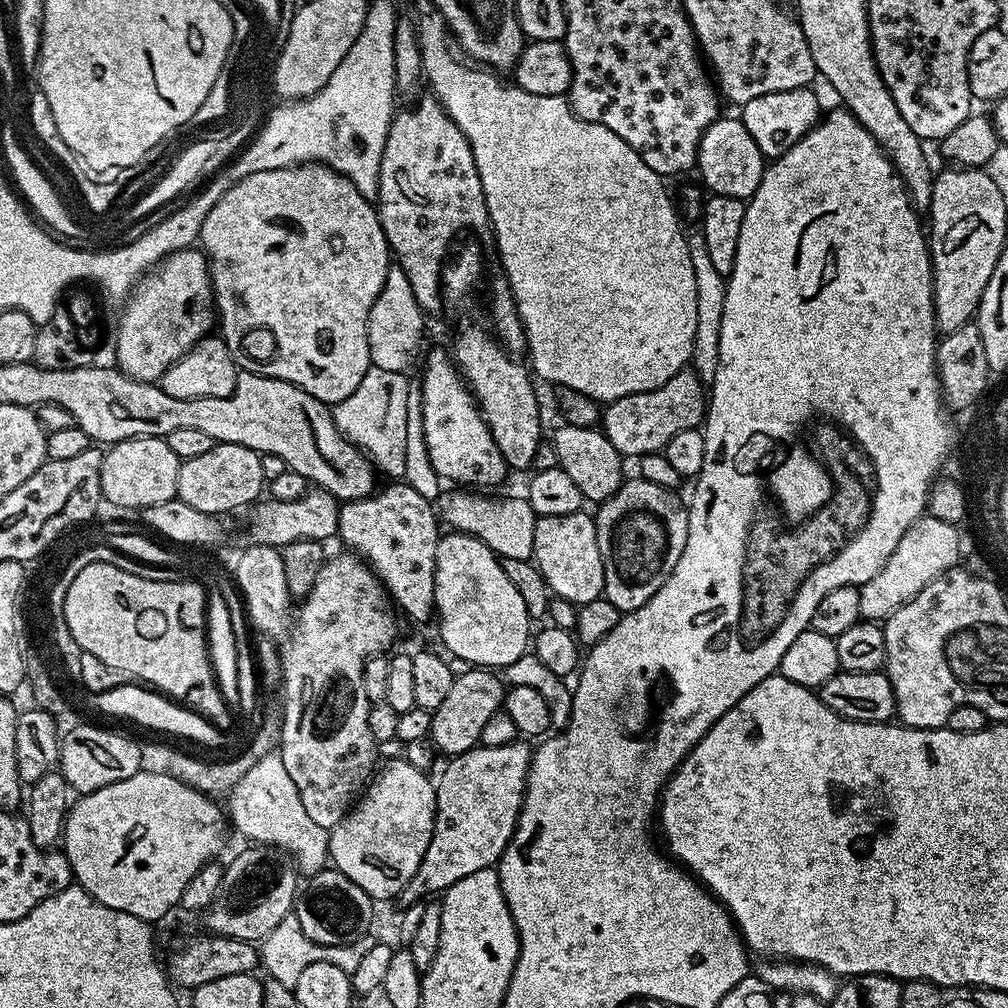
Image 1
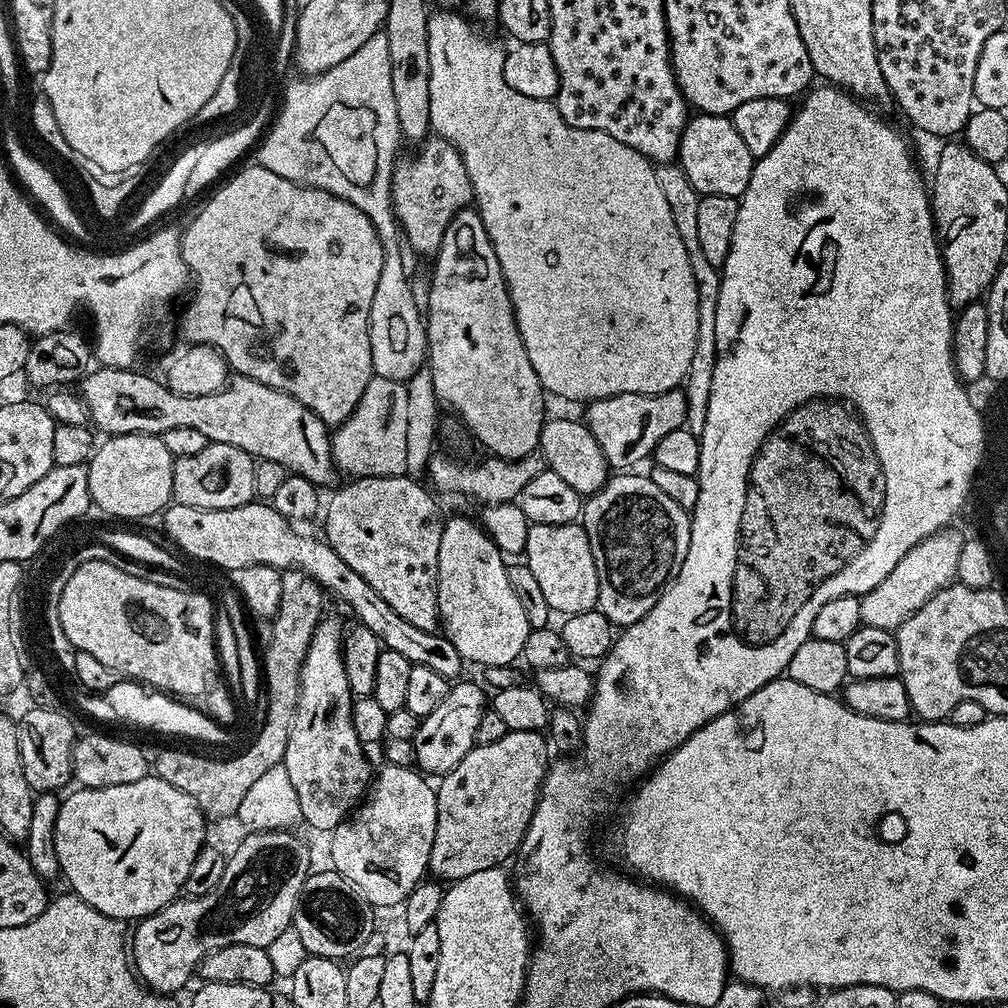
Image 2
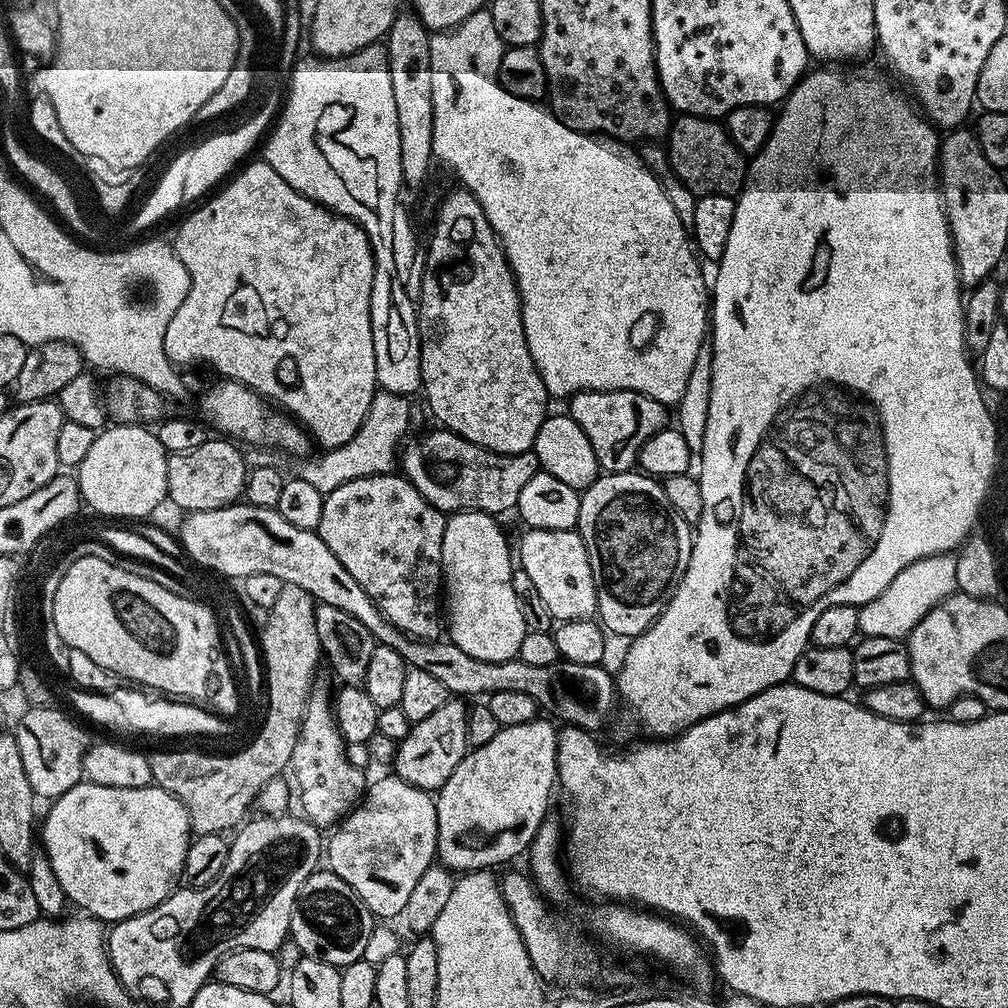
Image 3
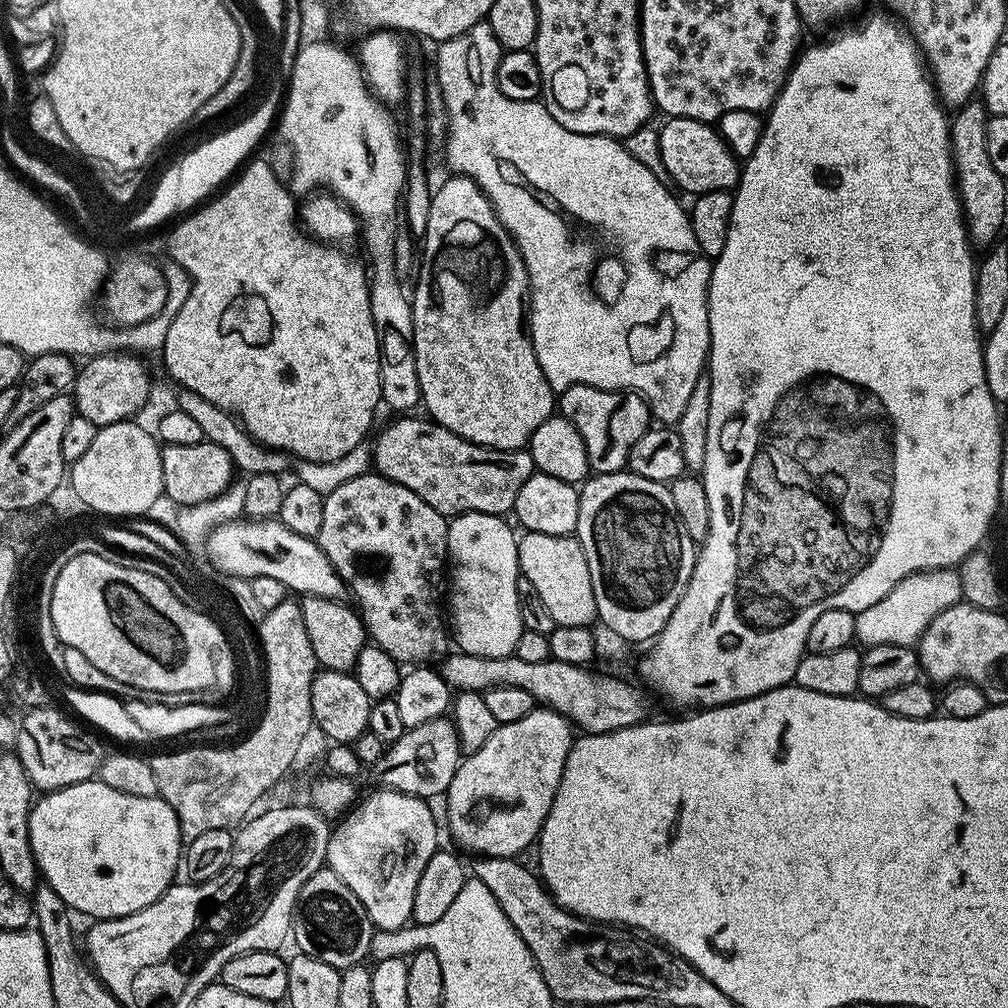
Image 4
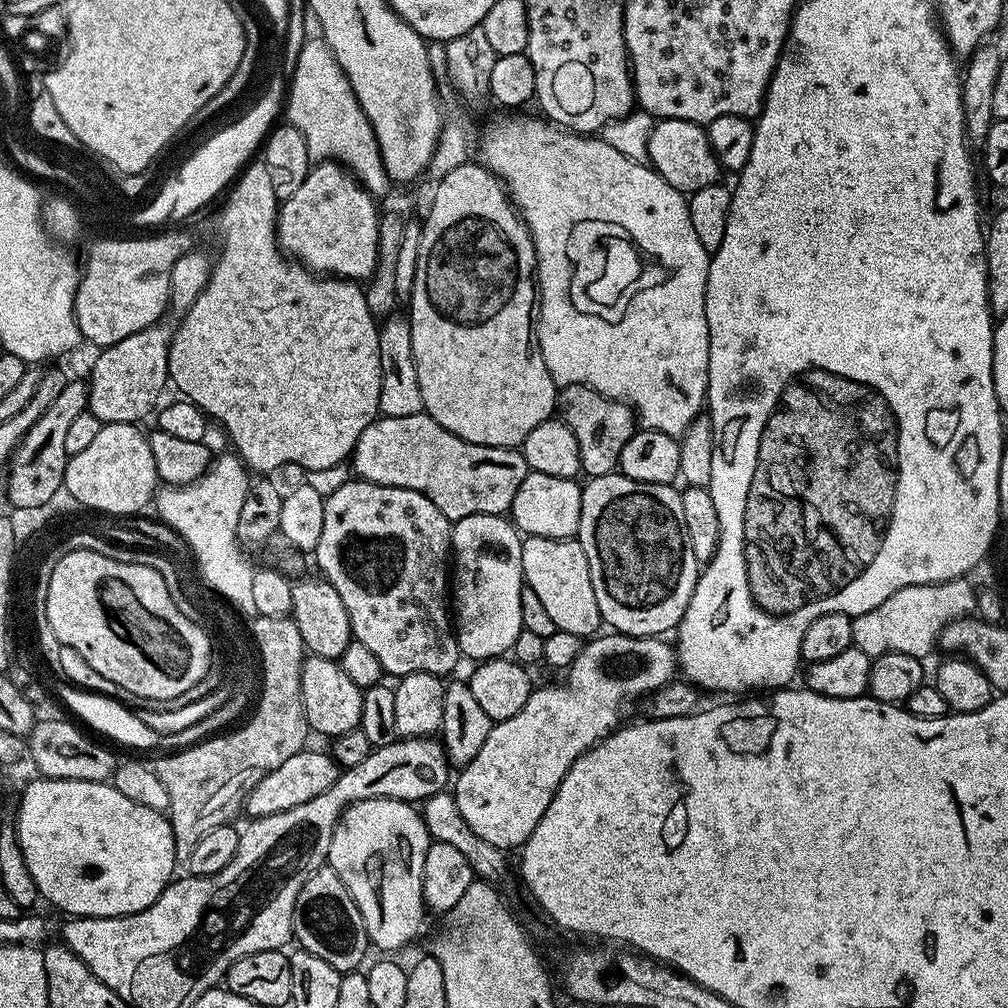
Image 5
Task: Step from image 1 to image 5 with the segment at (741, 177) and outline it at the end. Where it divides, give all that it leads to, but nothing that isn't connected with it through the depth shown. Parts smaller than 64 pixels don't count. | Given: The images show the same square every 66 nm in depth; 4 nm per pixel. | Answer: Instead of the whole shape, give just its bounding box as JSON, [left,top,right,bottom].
[648,118,722,194]

